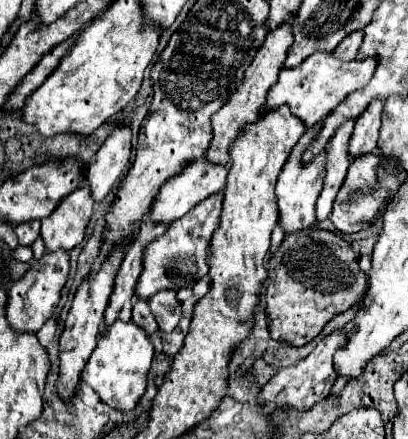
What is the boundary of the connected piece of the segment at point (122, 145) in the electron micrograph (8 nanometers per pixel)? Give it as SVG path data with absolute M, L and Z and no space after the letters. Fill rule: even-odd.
M127 126L113 130L95 154L95 162L87 168L87 182L93 202L103 202L115 182L123 176L131 156L131 130Z

